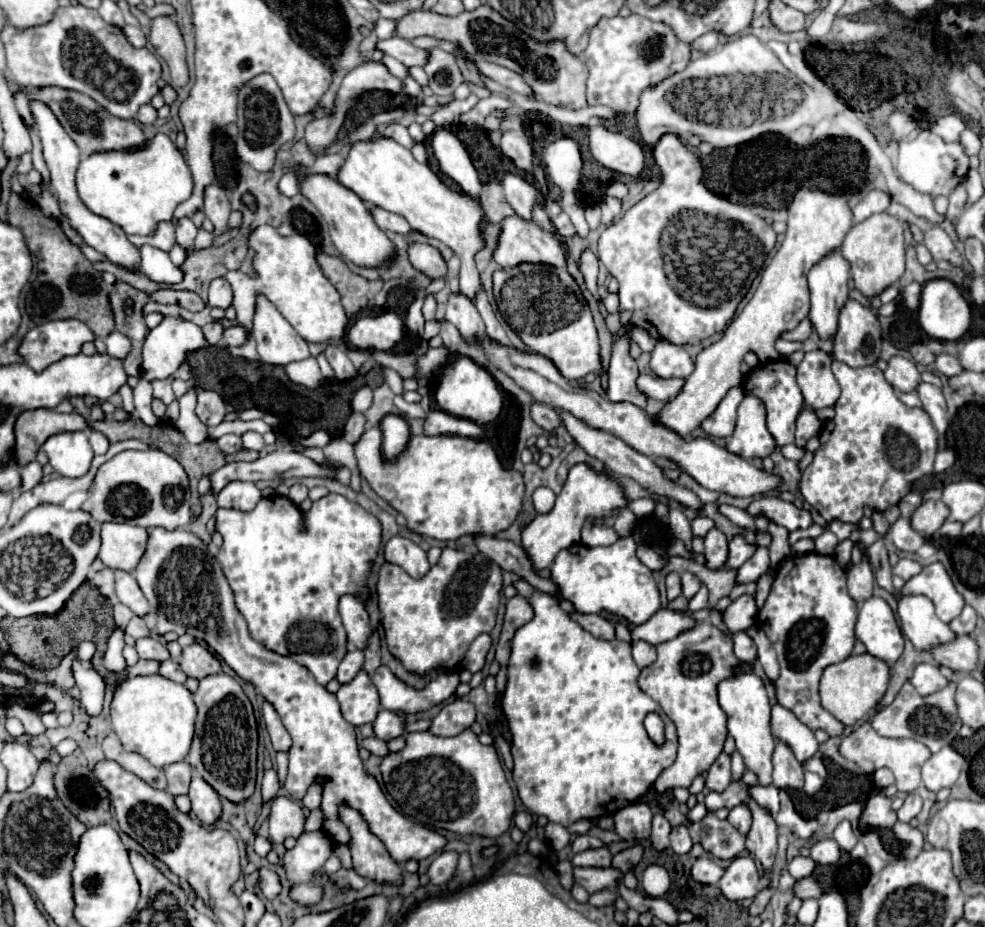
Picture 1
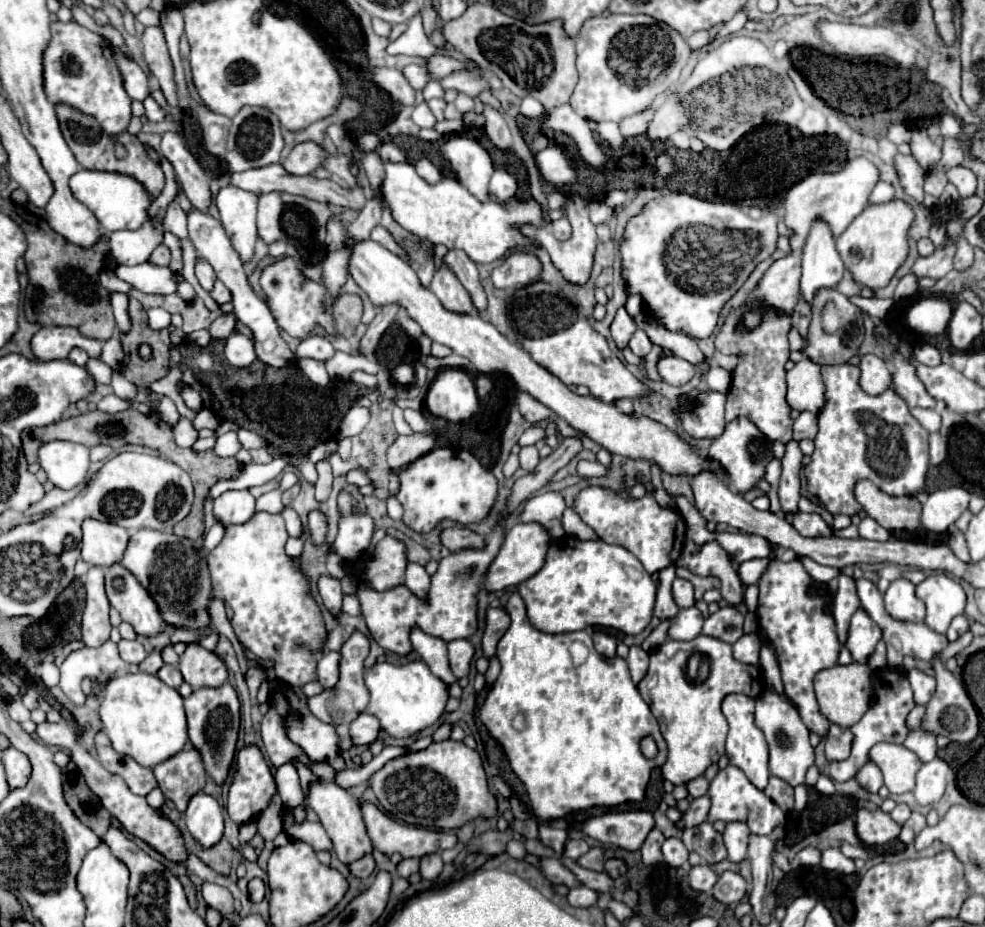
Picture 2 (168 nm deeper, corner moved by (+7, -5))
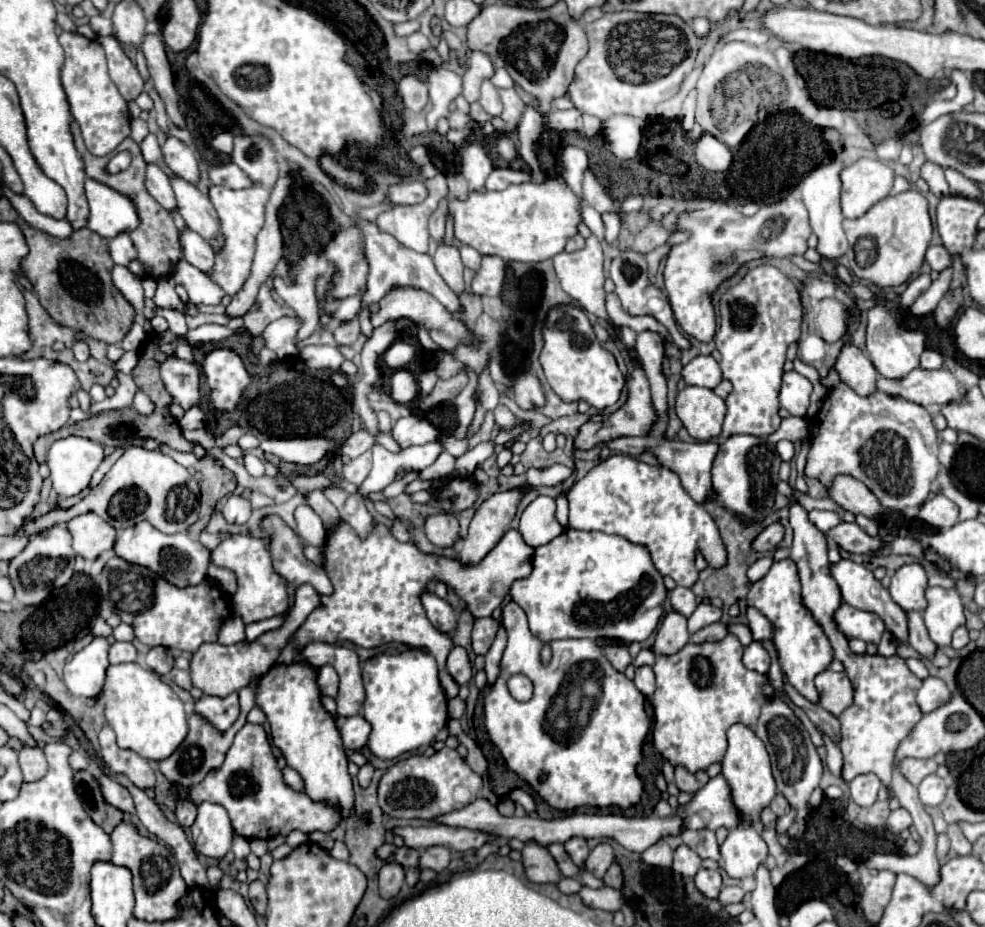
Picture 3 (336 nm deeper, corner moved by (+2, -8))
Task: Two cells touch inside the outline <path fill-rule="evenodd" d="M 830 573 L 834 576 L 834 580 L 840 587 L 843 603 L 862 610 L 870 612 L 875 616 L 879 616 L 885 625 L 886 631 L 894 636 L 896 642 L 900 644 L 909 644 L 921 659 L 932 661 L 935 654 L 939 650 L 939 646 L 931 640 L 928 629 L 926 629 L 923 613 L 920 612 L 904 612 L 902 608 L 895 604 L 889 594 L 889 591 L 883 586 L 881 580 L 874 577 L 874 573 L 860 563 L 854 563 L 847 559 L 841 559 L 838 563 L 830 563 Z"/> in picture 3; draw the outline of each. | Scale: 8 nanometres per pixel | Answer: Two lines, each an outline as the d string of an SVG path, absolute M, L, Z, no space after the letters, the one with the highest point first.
M841 559L838 563L830 563L830 573L834 576L834 580L840 587L843 603L862 610L870 612L875 616L879 616L885 625L886 631L894 636L896 642L900 644L908 644L909 642L909 624L907 612L895 604L889 594L889 591L883 586L881 580L874 577L874 573L860 563L854 563L847 559Z
M907 612L909 624L908 644L920 654L921 659L932 661L939 650L939 646L931 640L928 629L926 629L923 613Z

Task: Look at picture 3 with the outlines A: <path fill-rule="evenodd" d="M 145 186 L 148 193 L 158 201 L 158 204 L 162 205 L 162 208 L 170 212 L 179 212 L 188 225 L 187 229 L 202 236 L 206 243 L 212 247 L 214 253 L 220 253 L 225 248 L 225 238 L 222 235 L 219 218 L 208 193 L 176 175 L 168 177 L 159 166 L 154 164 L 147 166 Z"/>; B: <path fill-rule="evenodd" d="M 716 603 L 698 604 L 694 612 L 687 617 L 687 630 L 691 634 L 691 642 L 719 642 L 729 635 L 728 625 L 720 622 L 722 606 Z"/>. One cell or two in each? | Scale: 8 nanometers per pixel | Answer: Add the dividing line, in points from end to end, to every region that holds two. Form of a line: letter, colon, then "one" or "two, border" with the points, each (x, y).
A: two, border (169, 177), (169, 184), (175, 196), (177, 210)
B: two, border (719, 621), (709, 623), (691, 635)

